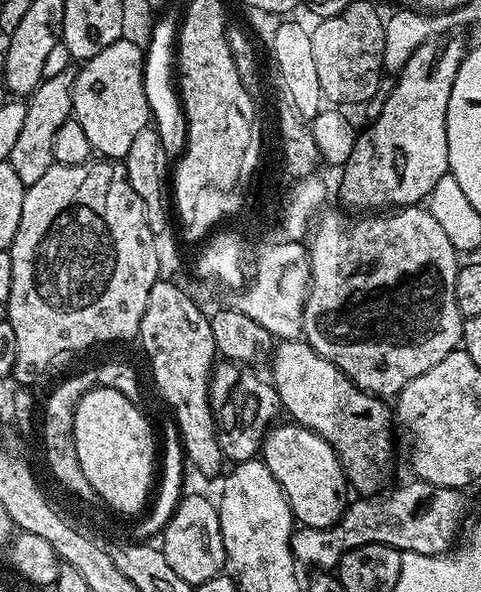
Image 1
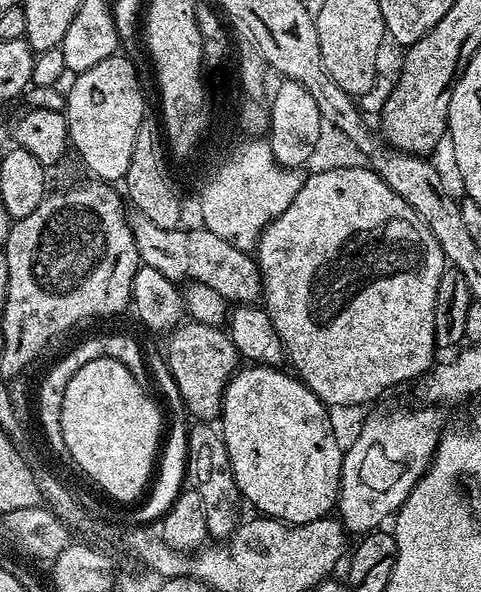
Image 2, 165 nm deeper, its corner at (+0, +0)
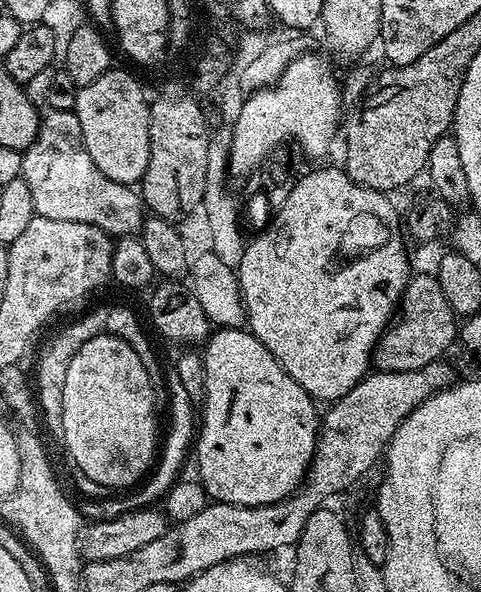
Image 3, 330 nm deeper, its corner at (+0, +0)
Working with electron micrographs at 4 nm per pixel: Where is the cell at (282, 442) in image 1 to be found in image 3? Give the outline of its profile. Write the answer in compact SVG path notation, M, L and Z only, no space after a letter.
M243 327L216 328L203 345L202 355L204 358L204 373L206 374L202 405L204 413L199 413L198 431L195 433L194 439L194 456L196 452L196 468L200 471L198 479L201 486L208 491L209 497L213 501L222 504L253 508L254 506L266 506L279 500L285 500L287 496L293 495L296 489L304 483L304 478L308 475L308 468L312 465L312 459L316 453L316 438L320 435L321 425L318 412L316 416L317 401L313 400L312 395L306 390L302 390L302 386L298 386L298 382L294 382L294 378L290 378L290 374L286 374L286 370L282 370L282 366L276 361L274 354L270 354L270 350L266 350L266 346L262 346L262 342L258 342L258 338Z

